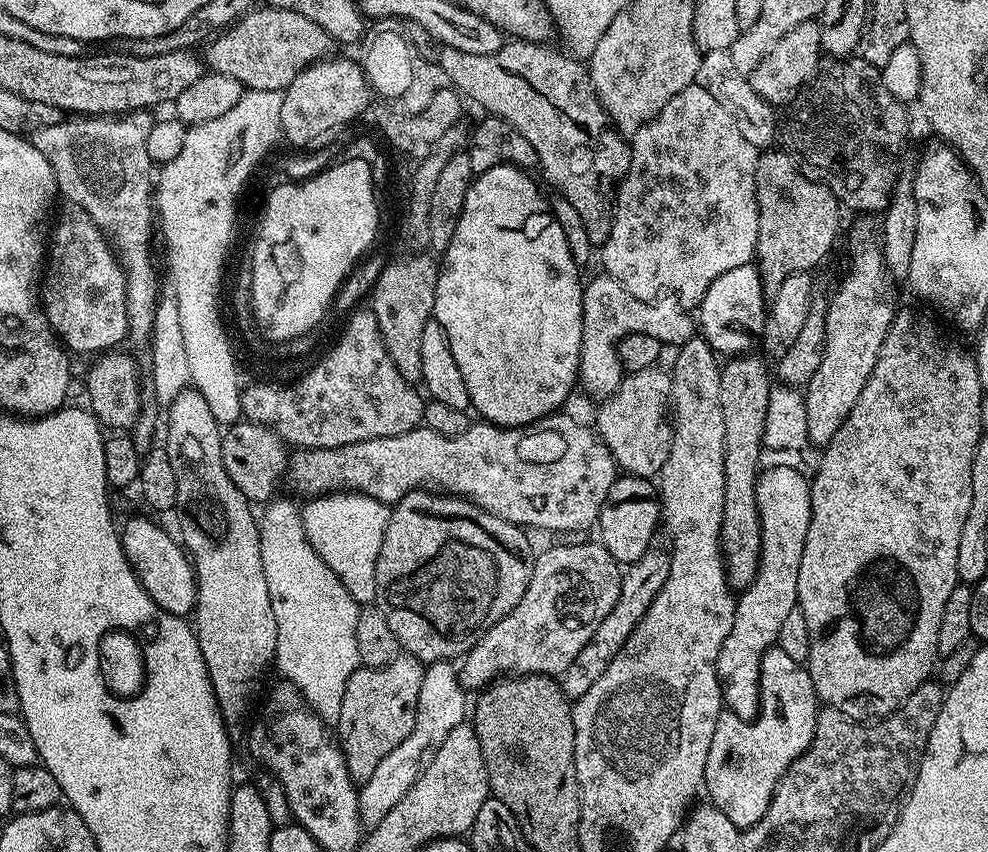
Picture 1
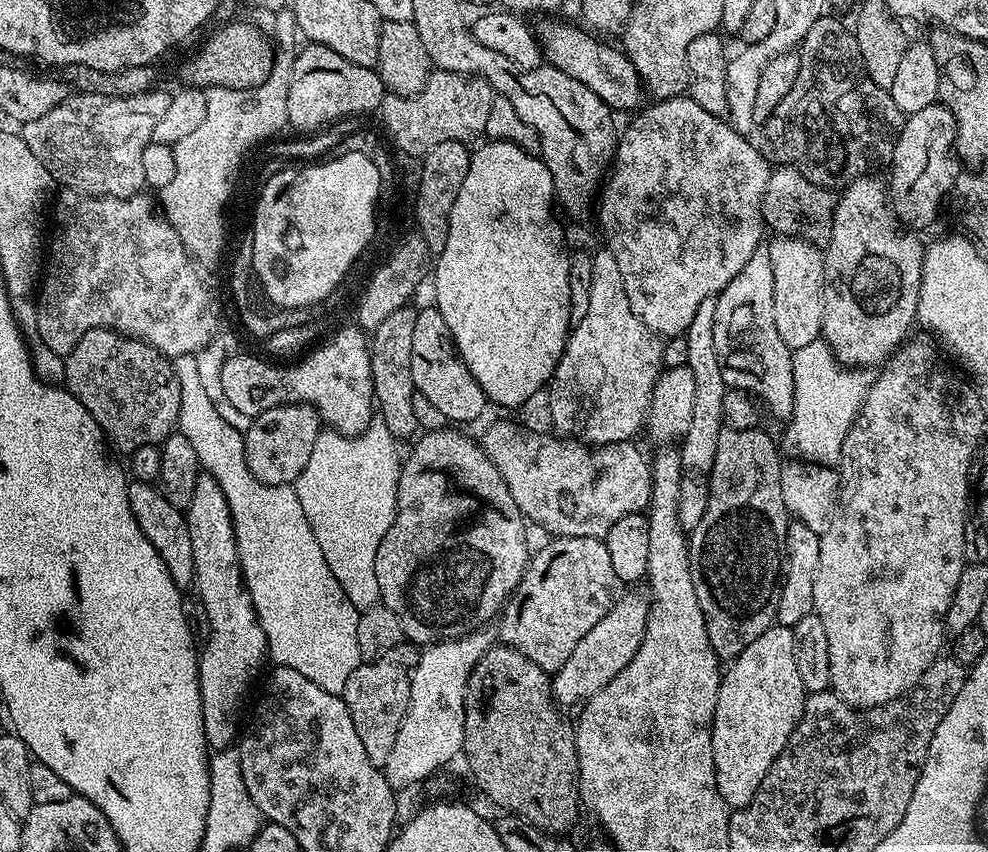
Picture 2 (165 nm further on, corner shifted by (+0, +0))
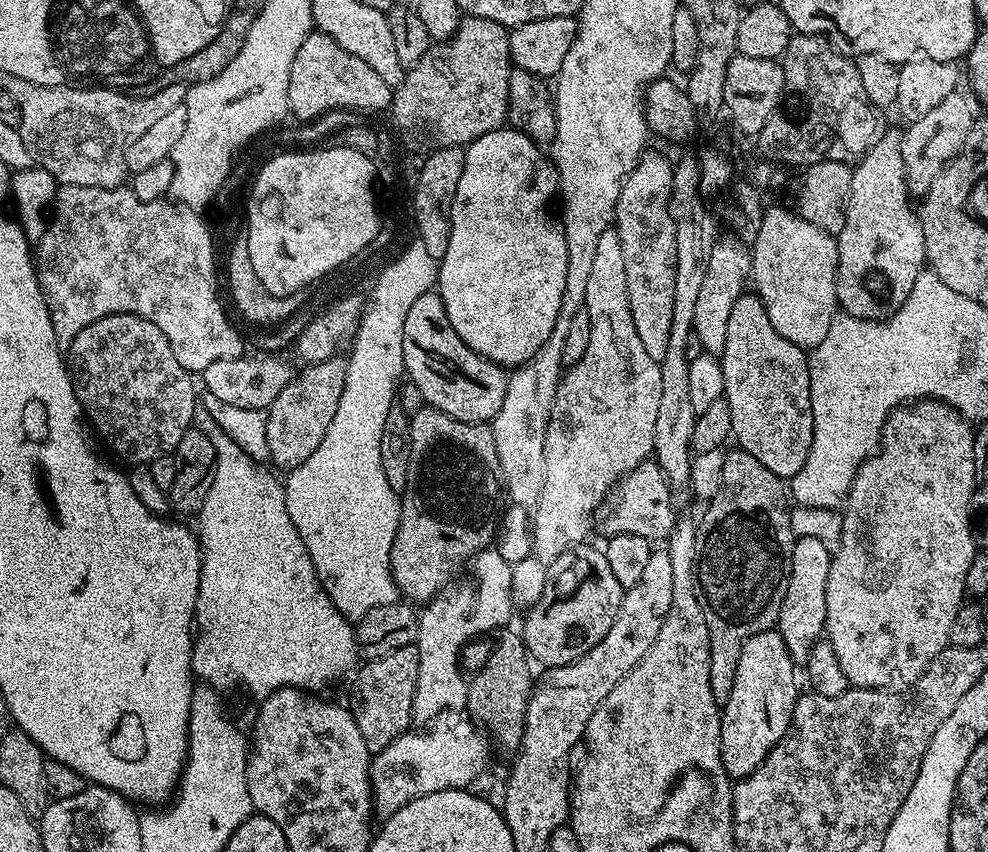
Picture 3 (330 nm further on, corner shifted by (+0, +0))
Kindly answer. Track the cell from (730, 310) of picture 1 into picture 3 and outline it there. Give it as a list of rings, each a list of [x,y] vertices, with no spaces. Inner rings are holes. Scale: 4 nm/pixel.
[[[745,294],[736,299],[734,310],[730,310],[726,346],[719,361],[725,374],[723,399],[730,406],[732,436],[740,443],[737,444],[739,451],[754,454],[754,458],[758,458],[766,470],[781,478],[791,478],[798,474],[798,470],[806,466],[806,454],[810,454],[810,442],[814,438],[810,370],[805,349],[794,346],[794,342],[786,342],[786,338],[774,330],[774,322],[770,322],[770,314],[766,314],[766,306],[759,296]]]

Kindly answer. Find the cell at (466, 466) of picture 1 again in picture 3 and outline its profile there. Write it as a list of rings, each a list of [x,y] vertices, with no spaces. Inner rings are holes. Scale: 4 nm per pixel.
[[[649,458],[633,472],[627,472],[601,502],[594,513],[595,531],[600,531],[604,538],[618,534],[638,534],[649,542],[667,541],[678,519],[676,508],[672,505],[672,495],[673,489],[656,465],[655,459]]]

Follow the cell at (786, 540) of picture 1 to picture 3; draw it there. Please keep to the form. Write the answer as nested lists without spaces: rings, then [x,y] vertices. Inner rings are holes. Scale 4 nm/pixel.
[[[796,537],[786,594],[782,598],[782,610],[776,619],[775,631],[782,634],[782,642],[786,642],[792,659],[797,662],[807,660],[816,641],[825,635],[826,578],[830,574],[831,561],[832,553],[818,542],[818,538]]]

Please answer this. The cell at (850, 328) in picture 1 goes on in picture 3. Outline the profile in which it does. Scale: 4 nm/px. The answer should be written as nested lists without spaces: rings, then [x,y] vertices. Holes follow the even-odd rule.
[[[885,131],[874,146],[852,168],[850,198],[846,206],[846,226],[836,237],[838,272],[836,273],[836,303],[839,311],[859,320],[886,320],[906,302],[910,290],[914,290],[914,278],[925,271],[926,242],[922,238],[922,226],[917,209],[910,199],[906,186],[906,172],[902,166],[900,136]]]

